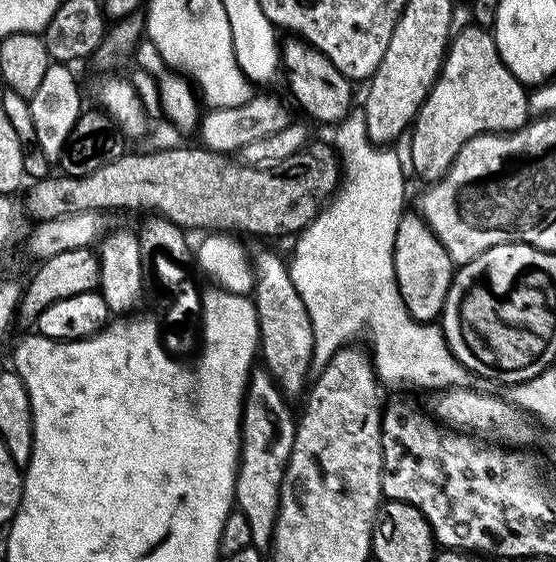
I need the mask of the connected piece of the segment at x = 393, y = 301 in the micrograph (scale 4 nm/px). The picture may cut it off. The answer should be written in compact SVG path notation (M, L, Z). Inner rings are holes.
M352 108L345 120L336 126L335 131L333 144L344 171L342 185L322 212L296 236L293 255L291 259L289 257L287 265L290 279L311 319L314 335L312 366L317 369L326 366L336 351L354 342L358 333L367 329L371 336L369 353L380 382L413 383L427 387L430 391L470 386L472 374L456 361L443 338L442 328L431 323L414 321L401 299L401 291L395 278L392 237L397 214L400 212L399 200L403 197L403 165L399 162L398 155L391 147L380 147L372 141L367 126L367 114L362 108Z

